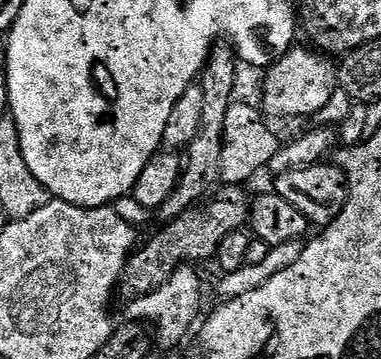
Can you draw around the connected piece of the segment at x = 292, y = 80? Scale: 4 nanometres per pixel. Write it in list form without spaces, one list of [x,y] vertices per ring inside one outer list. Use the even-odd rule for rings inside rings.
[[[294,47],[267,70],[262,93],[263,106],[261,105],[263,114],[267,118],[306,115],[312,117],[329,102],[330,95],[336,88],[335,68],[324,61],[326,59],[323,56],[313,50],[310,51]]]

